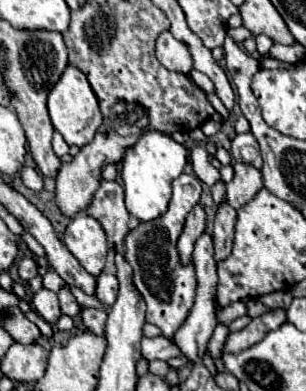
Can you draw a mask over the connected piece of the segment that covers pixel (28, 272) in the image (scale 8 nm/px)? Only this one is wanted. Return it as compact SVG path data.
M21 259L21 263L19 263L19 277L21 277L21 281L29 281L29 279L33 279L37 275L37 263L33 261L33 259Z

